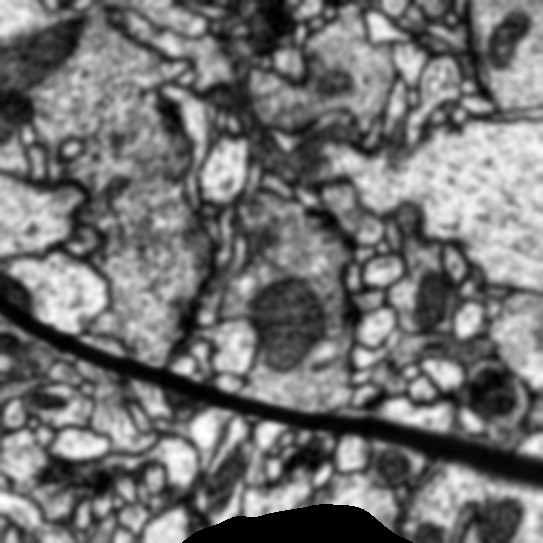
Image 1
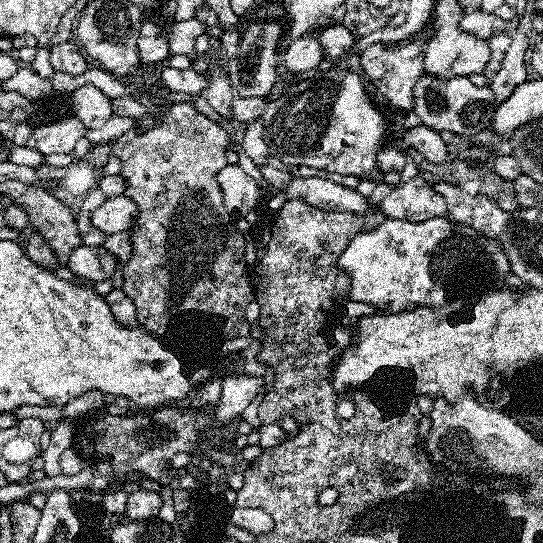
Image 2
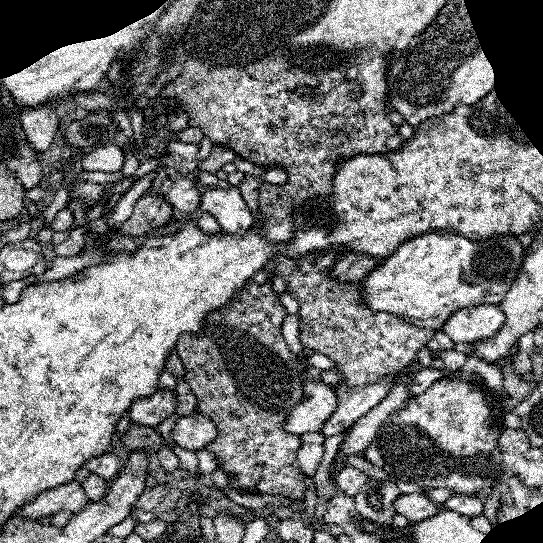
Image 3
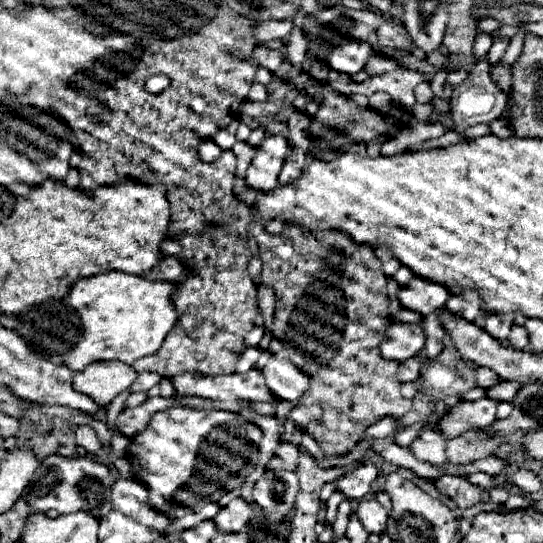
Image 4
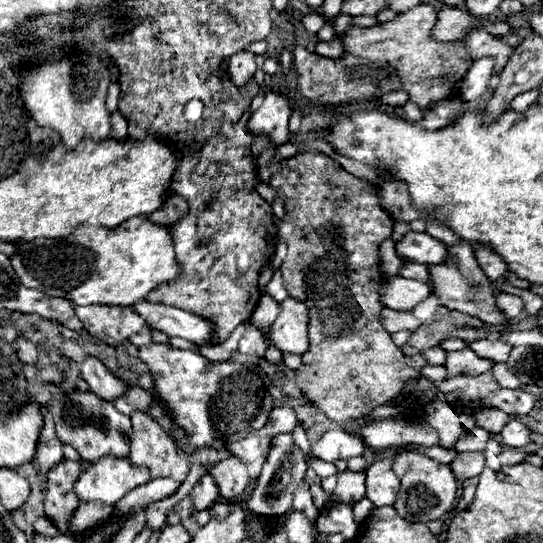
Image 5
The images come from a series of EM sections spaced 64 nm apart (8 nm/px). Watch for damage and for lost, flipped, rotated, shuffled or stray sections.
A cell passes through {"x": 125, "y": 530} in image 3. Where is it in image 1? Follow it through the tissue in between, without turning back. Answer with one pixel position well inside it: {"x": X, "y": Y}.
{"x": 451, "y": 379}

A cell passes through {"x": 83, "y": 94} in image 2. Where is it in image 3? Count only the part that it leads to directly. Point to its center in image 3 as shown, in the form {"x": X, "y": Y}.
{"x": 229, "y": 530}

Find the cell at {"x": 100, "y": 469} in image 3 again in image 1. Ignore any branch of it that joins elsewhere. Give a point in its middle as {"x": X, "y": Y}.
{"x": 469, "y": 317}

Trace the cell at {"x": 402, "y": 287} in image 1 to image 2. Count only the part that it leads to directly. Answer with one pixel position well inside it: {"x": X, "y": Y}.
{"x": 54, "y": 221}

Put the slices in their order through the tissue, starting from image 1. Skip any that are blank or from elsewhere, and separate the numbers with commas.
1, 5, 2, 4, 3

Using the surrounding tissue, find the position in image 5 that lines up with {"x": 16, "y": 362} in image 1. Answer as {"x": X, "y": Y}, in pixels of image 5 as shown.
{"x": 46, "y": 353}

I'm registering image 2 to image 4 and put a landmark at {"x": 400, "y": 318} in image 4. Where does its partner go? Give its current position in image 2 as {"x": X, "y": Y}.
{"x": 112, "y": 240}

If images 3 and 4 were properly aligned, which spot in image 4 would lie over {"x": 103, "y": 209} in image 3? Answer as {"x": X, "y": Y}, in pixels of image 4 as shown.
{"x": 377, "y": 99}

